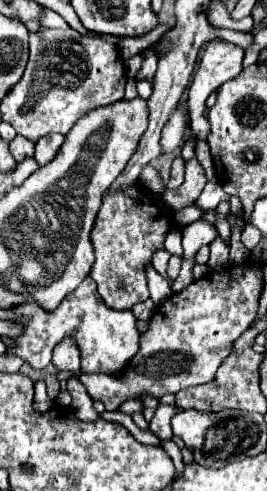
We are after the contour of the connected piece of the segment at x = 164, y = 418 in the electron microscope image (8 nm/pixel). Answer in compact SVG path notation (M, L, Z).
M159 405L153 419L149 421L149 429L151 433L155 433L159 439L167 441L173 437L173 431L171 431L171 417L177 413L177 407L169 407L169 405Z

